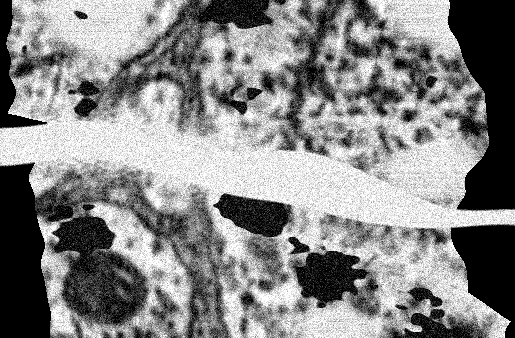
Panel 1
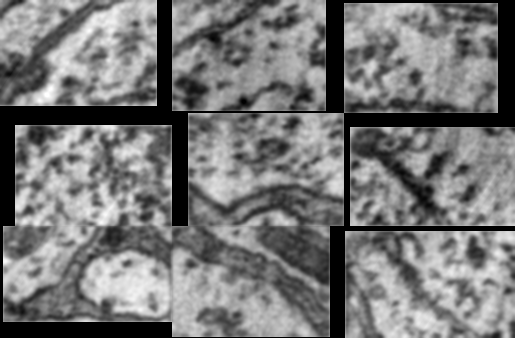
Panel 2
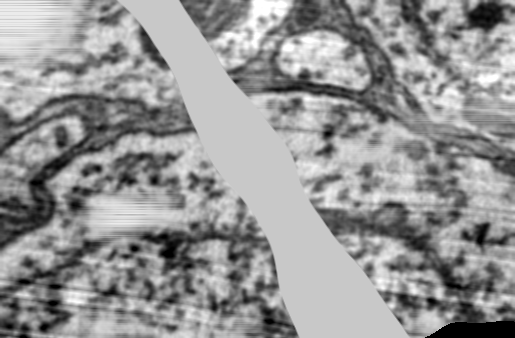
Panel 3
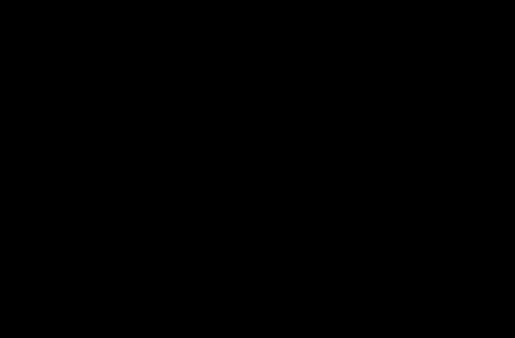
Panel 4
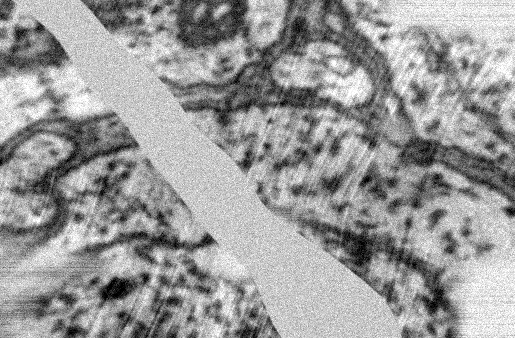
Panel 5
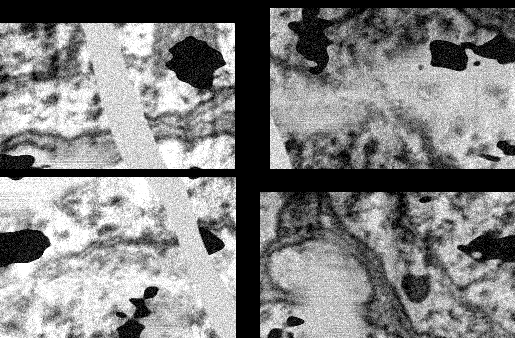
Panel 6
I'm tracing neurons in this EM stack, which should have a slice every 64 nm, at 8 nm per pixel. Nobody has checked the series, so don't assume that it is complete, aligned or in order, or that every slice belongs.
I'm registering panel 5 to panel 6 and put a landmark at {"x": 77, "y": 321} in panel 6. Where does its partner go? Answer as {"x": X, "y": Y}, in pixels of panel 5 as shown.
{"x": 85, "y": 323}

